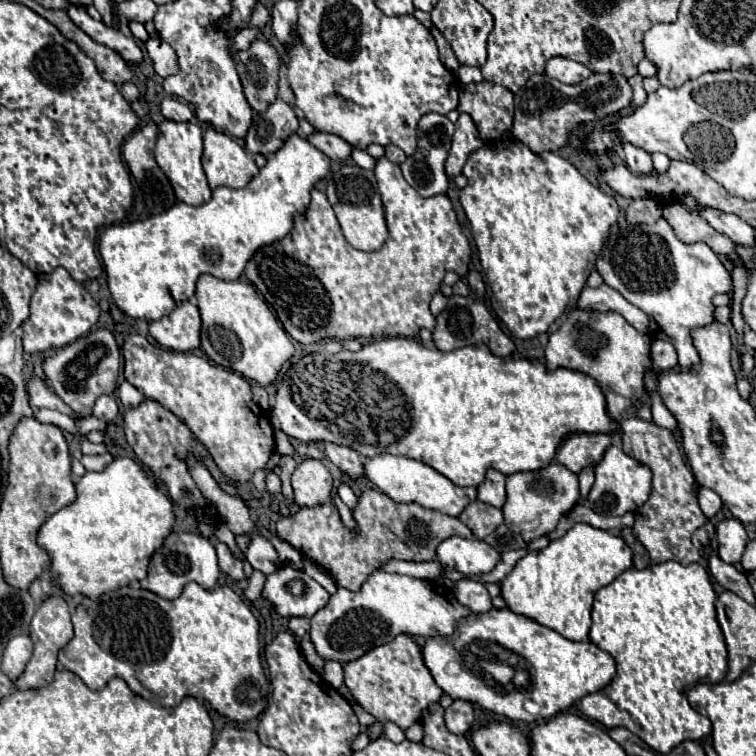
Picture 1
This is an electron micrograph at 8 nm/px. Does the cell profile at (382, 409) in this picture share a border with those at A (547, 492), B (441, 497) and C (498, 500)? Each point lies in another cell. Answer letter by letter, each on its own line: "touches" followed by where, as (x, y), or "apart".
A: touches (531, 470)
B: touches (424, 464)
C: touches (486, 473)

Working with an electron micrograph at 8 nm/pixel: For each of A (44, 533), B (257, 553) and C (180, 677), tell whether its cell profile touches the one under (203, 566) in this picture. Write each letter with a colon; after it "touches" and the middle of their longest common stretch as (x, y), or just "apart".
A: touches (151, 556)
B: apart
C: touches (181, 590)

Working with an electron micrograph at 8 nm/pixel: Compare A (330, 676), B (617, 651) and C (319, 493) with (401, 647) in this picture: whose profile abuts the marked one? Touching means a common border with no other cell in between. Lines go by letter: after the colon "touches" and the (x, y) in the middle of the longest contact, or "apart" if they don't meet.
A: touches (343, 674)
B: apart
C: apart

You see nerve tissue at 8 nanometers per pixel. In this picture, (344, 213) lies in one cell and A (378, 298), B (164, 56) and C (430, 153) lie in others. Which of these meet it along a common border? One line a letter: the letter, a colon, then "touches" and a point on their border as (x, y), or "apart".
A: touches (340, 225)
B: apart
C: apart

